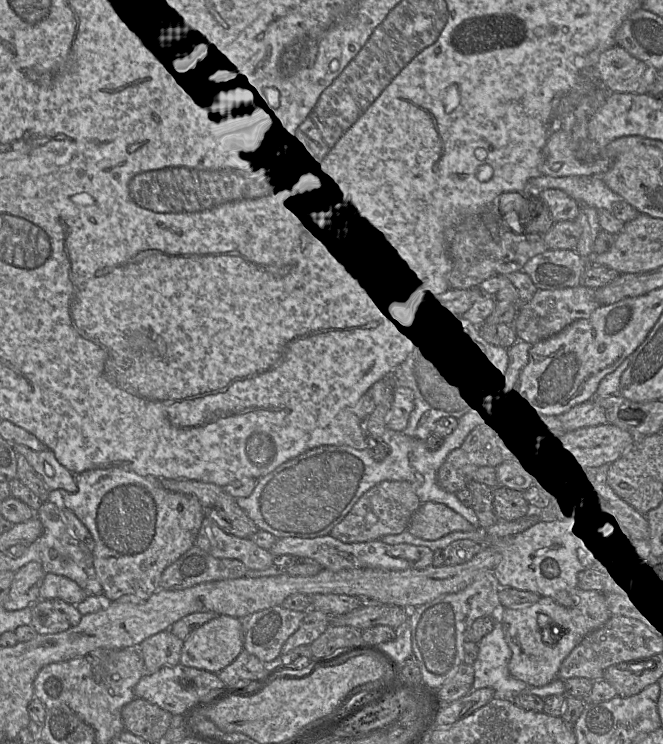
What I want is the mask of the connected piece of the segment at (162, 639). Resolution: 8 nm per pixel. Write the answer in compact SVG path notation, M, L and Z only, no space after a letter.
M170 630L159 632L144 641L137 648L143 658L145 674L152 674L163 666L180 663L183 641Z

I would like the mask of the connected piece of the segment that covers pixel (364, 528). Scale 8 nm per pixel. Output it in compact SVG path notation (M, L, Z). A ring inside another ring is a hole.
M385 480L365 492L344 519L332 529L330 535L343 543L351 544L400 534L407 530L420 505L421 501L411 484L406 481Z

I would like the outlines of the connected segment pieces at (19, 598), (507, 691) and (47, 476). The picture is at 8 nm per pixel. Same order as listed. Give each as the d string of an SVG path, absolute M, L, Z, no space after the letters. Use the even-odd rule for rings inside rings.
M29 562L15 572L2 606L8 611L21 610L38 601L46 572L38 562Z
M499 612L495 615L493 630L485 635L478 645L478 656L473 663L473 689L491 688L494 697L511 697L527 688L525 682L509 672L511 650L504 638Z
M14 443L16 454L23 455L29 464L42 477L46 486L51 490L78 490L76 475L62 465L50 449L36 451L27 446Z

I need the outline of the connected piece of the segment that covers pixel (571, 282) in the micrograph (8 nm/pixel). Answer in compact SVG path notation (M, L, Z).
M547 250L529 259L520 271L530 278L537 291L552 291L580 286L585 270L586 261L575 250Z

